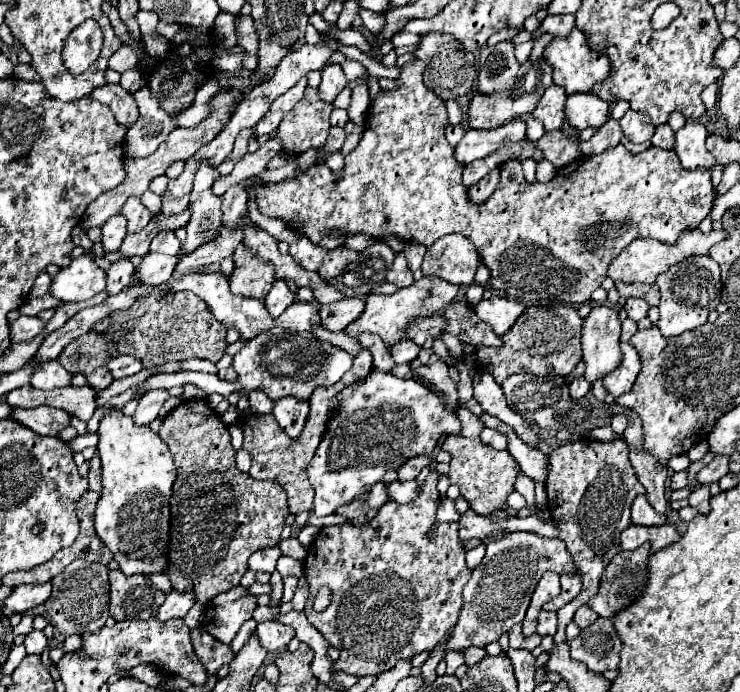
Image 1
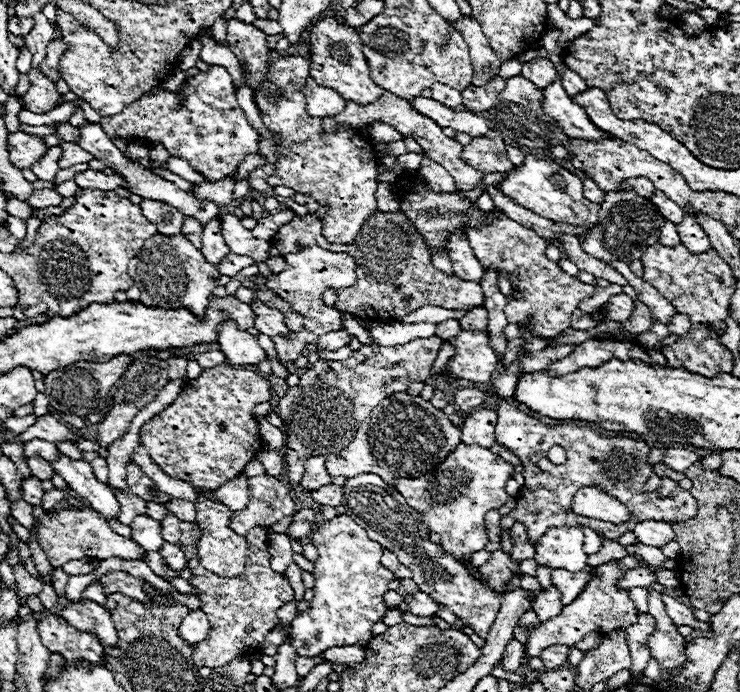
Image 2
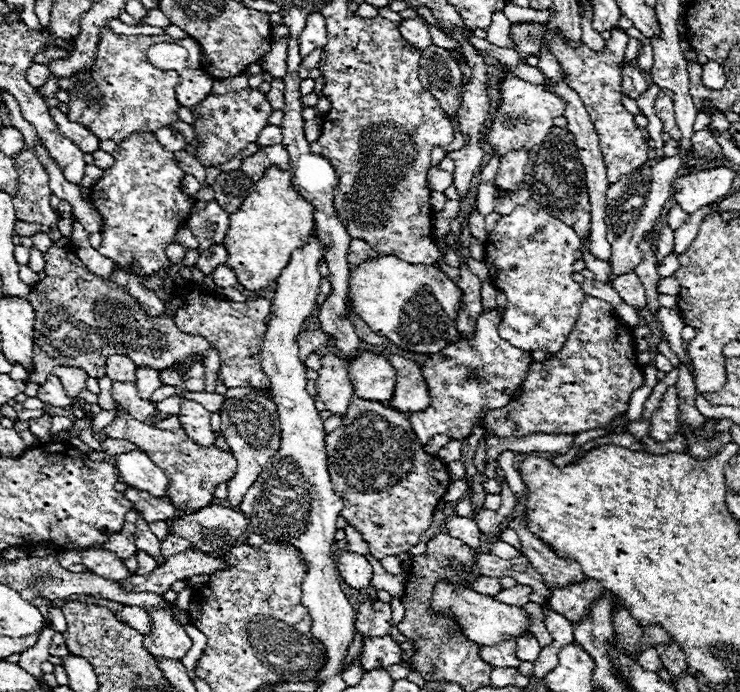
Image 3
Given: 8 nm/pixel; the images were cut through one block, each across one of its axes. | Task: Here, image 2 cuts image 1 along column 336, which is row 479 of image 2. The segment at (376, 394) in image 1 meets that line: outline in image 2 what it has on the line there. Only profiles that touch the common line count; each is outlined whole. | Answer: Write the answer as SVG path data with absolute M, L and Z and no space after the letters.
M458 444L458 448L454 448L454 452L450 452L432 472L420 478L394 480L394 488L422 516L428 530L440 534L442 550L464 564L470 560L472 552L486 546L484 514L492 508L500 508L508 500L504 488L510 474L512 464L494 456L488 448Z

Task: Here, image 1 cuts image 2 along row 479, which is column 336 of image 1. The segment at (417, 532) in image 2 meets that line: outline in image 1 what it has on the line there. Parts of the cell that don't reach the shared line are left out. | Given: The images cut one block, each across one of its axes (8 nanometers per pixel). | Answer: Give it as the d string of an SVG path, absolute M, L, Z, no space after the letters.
M274 328L270 332L262 332L256 338L250 338L244 348L234 356L232 362L234 370L238 372L238 382L234 390L262 390L270 400L282 396L296 396L300 400L310 398L316 384L332 384L338 382L344 372L350 370L352 358L348 352L334 348L328 342L320 342L310 332L294 332L294 330L280 330Z

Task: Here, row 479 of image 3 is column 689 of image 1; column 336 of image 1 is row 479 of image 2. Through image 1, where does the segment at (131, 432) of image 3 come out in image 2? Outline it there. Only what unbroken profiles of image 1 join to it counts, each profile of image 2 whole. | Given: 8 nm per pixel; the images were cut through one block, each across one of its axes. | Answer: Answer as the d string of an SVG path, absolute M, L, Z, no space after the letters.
M228 364L214 366L192 380L194 388L184 388L180 396L160 414L150 418L140 428L140 444L148 450L152 460L176 480L184 480L198 490L216 490L224 482L240 476L244 466L254 460L262 450L262 438L258 432L258 420L254 416L254 406L270 400L270 384L262 376L250 370L236 370Z

